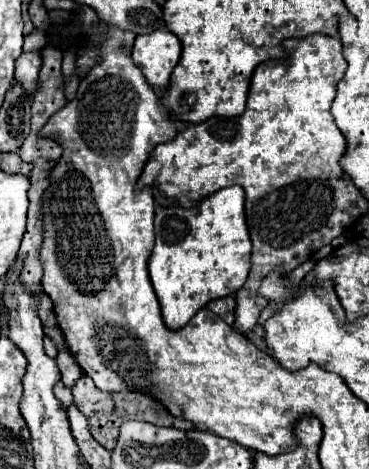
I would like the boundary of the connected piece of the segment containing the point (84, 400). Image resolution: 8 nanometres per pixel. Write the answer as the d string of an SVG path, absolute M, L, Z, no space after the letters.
M82 376L72 386L72 394L74 394L74 406L88 418L90 434L106 450L114 450L116 448L120 426L126 420L144 420L144 422L150 422L150 424L156 424L156 426L172 426L172 428L178 428L178 430L194 430L196 428L192 422L178 420L174 416L158 416L160 412L166 412L166 408L158 400L148 396L148 394L136 394L136 392L126 392L126 390L124 392L102 392L102 390L98 390L94 386L90 376Z

